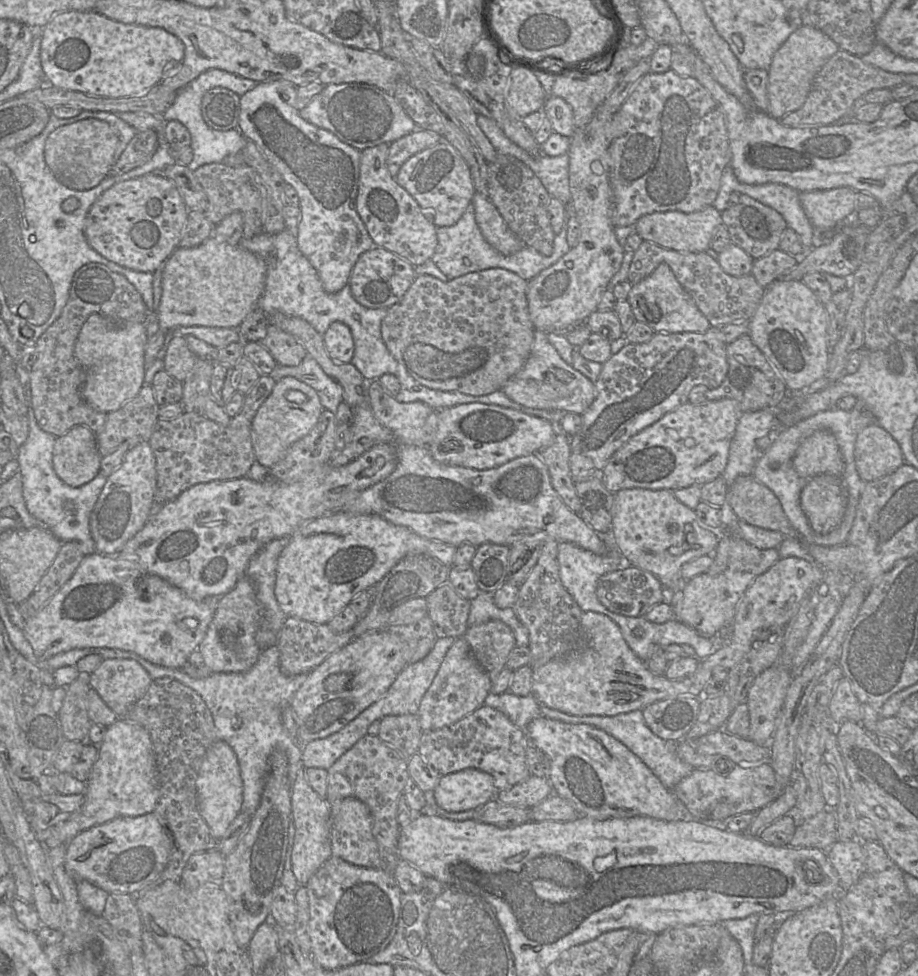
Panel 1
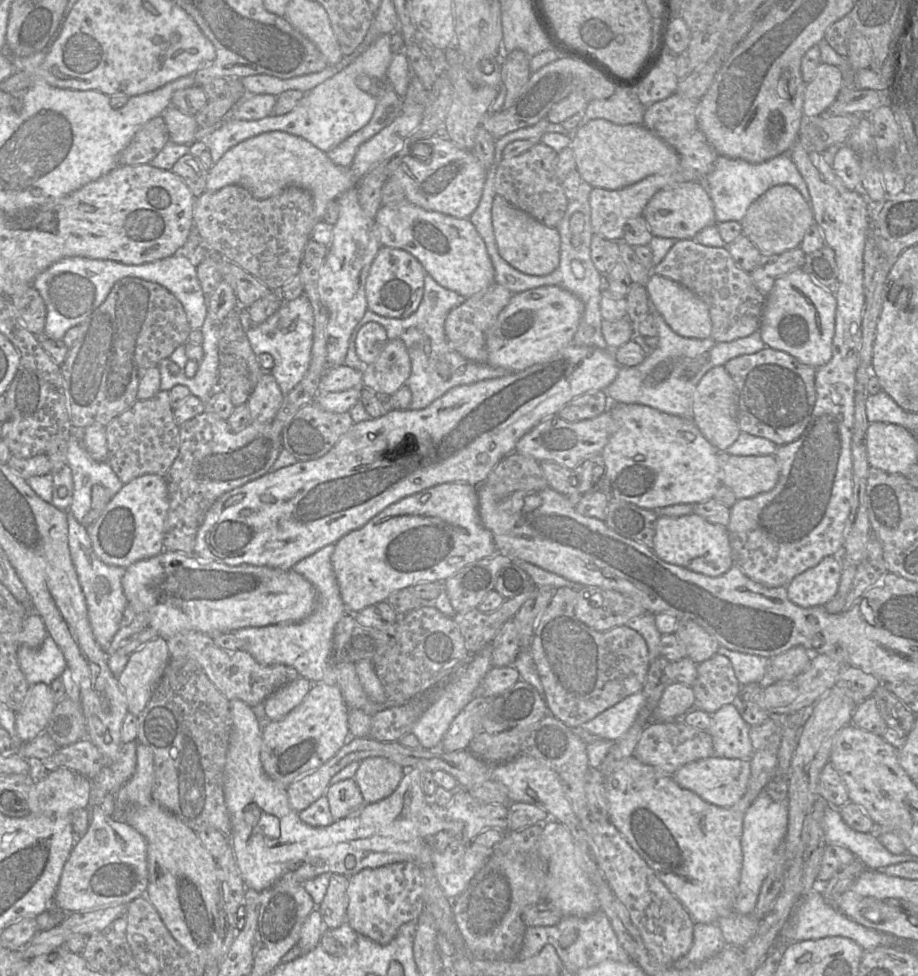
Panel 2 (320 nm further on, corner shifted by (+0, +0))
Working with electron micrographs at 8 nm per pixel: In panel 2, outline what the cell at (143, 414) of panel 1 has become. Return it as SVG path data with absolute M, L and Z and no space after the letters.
M160 390L147 400L137 400L106 426L108 463L123 484L146 474L164 478L179 453L179 427L173 419L168 391Z

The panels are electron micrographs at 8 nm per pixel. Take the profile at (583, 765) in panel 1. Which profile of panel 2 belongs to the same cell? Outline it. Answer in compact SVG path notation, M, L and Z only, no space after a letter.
M754 750L750 765L751 772L746 792L731 807L718 807L706 802L694 792L681 787L672 775L664 774L642 763L635 755L618 762L605 778L610 822L684 906L696 923L716 923L720 918L734 912L743 863L741 838L744 816L775 774L778 766L777 750Z

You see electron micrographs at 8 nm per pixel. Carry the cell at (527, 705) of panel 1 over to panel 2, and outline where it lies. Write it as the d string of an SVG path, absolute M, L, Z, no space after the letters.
M636 692L583 723L580 728L603 739L615 741L632 727L645 702L644 693Z

